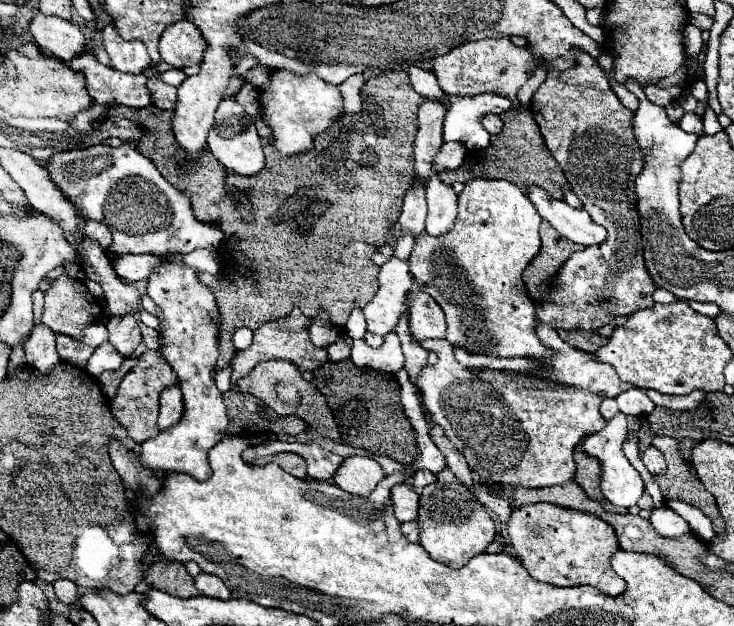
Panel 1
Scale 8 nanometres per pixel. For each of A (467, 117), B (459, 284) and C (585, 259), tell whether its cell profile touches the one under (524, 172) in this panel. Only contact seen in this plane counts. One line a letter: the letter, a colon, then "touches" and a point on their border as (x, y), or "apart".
A: touches (484, 148)
B: touches (502, 179)
C: touches (548, 147)

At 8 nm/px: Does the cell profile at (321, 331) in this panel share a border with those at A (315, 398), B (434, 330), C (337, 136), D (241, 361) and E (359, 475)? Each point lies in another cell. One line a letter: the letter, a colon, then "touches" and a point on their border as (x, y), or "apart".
A: apart
B: apart
C: touches (329, 315)
D: touches (310, 338)
E: apart

